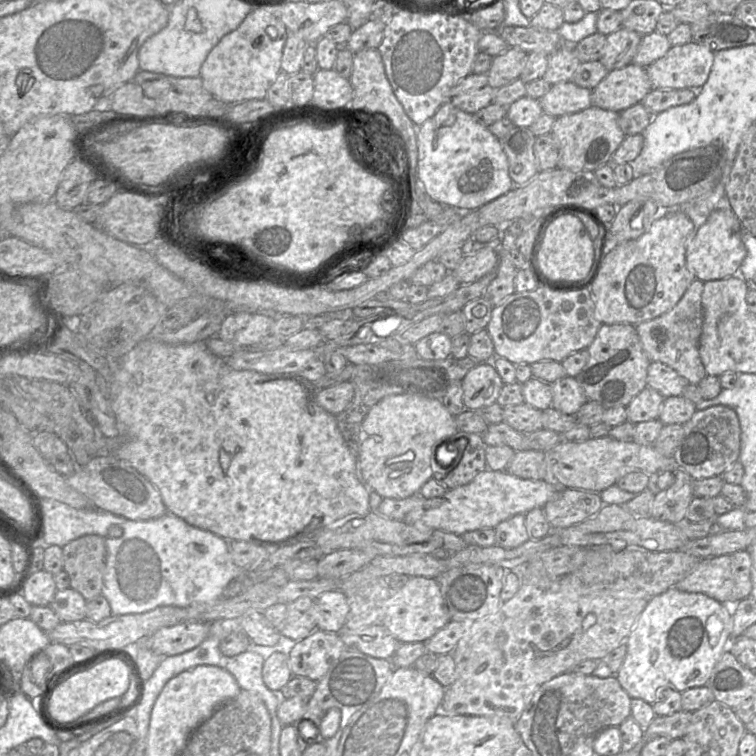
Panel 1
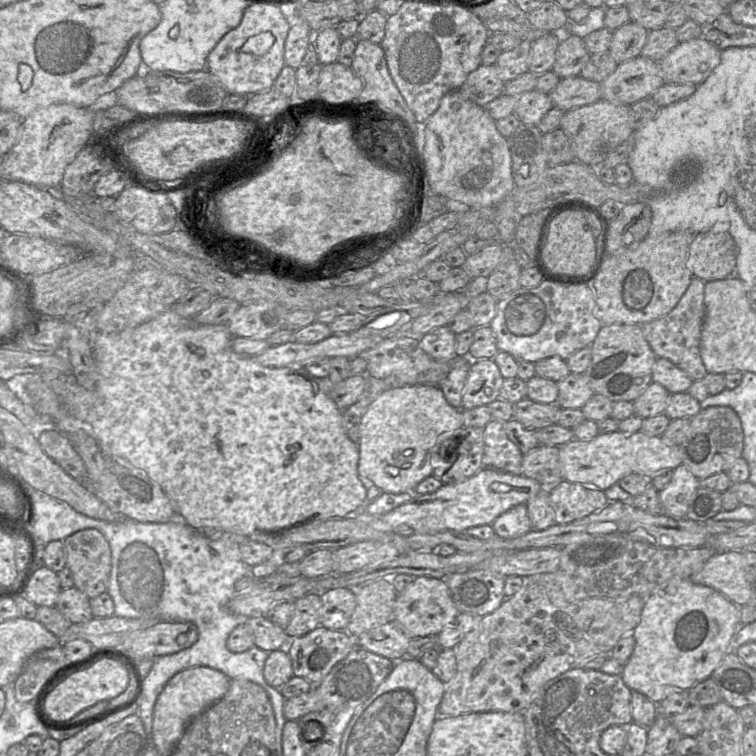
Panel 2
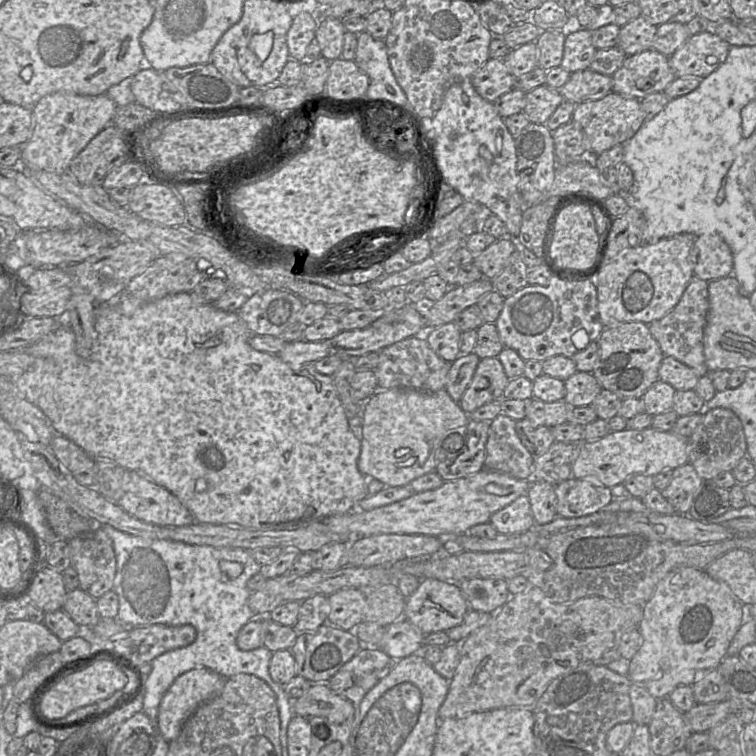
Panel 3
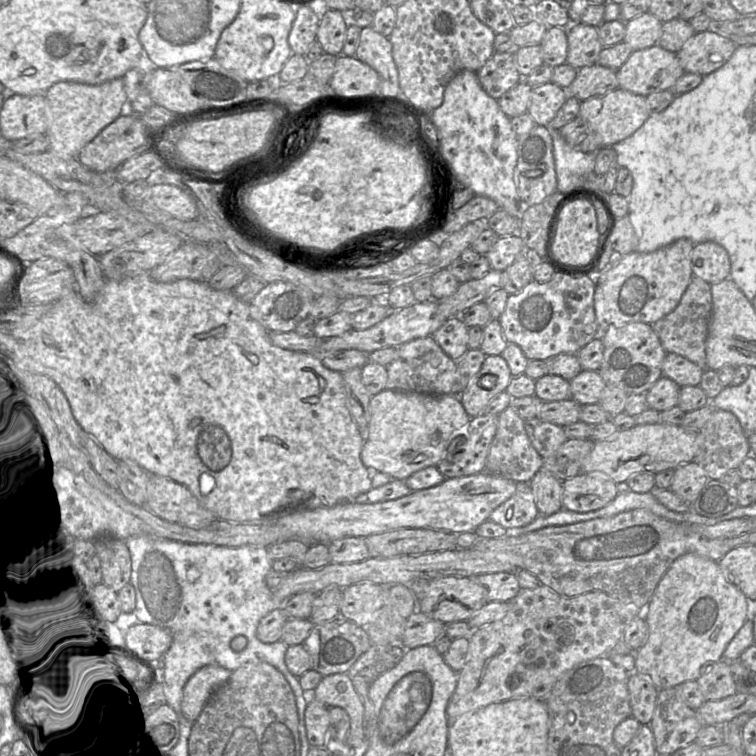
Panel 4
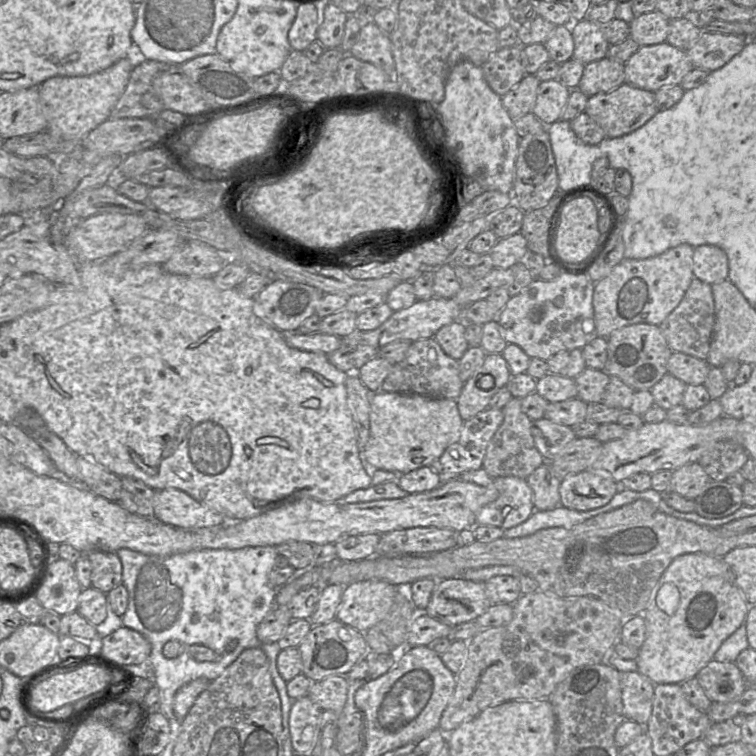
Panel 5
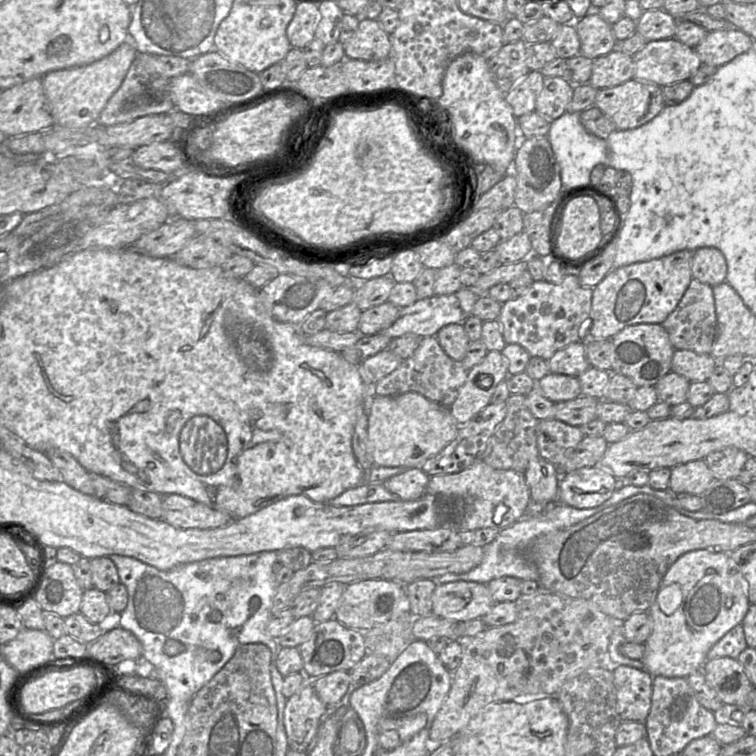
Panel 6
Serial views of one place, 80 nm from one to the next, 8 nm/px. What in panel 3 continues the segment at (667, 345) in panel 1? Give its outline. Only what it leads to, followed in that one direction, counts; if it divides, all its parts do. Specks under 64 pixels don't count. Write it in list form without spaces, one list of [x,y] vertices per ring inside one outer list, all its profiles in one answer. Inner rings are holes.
[[[693,275],[677,305],[661,319],[647,324],[663,354],[672,356],[692,368],[699,377],[709,372],[704,357],[704,329],[708,311],[708,281]]]

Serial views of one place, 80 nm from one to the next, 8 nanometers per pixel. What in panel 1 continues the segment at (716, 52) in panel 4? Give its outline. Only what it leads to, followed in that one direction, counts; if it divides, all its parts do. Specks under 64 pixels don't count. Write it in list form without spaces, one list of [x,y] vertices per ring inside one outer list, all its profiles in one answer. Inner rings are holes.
[[[693,40],[672,46],[665,55],[646,68],[652,88],[699,90],[709,77],[714,53]]]

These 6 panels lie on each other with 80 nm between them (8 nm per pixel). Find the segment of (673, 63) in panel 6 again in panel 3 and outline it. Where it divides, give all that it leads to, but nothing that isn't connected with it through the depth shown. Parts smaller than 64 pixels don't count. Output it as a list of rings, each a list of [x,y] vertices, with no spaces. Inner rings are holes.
[[[647,49],[629,55],[612,75],[613,91],[642,99],[654,92],[663,92],[676,78],[669,56]]]

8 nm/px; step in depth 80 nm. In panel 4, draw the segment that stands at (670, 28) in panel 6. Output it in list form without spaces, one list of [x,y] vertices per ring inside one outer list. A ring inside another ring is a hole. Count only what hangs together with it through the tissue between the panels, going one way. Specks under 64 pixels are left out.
[[[650,12],[641,14],[627,22],[624,41],[633,50],[656,45],[661,37],[663,22]]]

